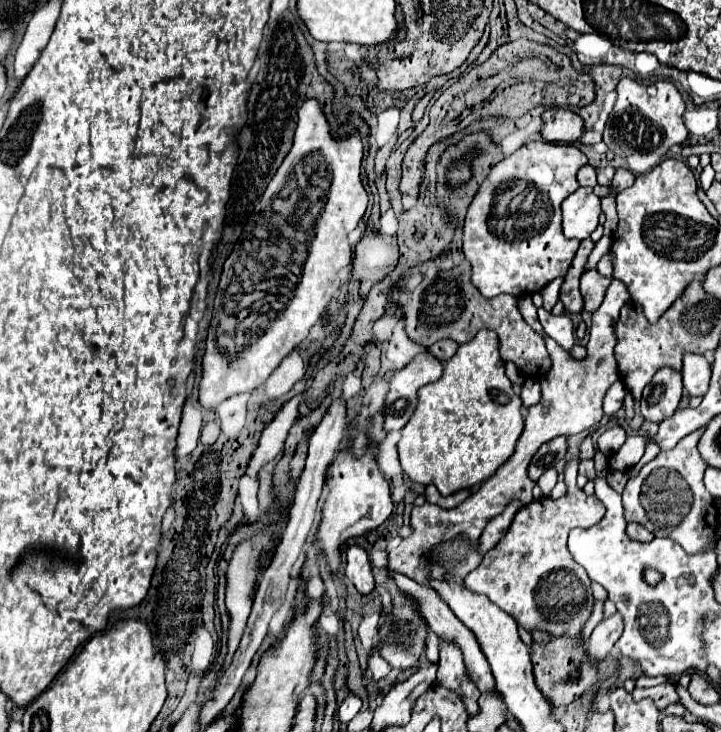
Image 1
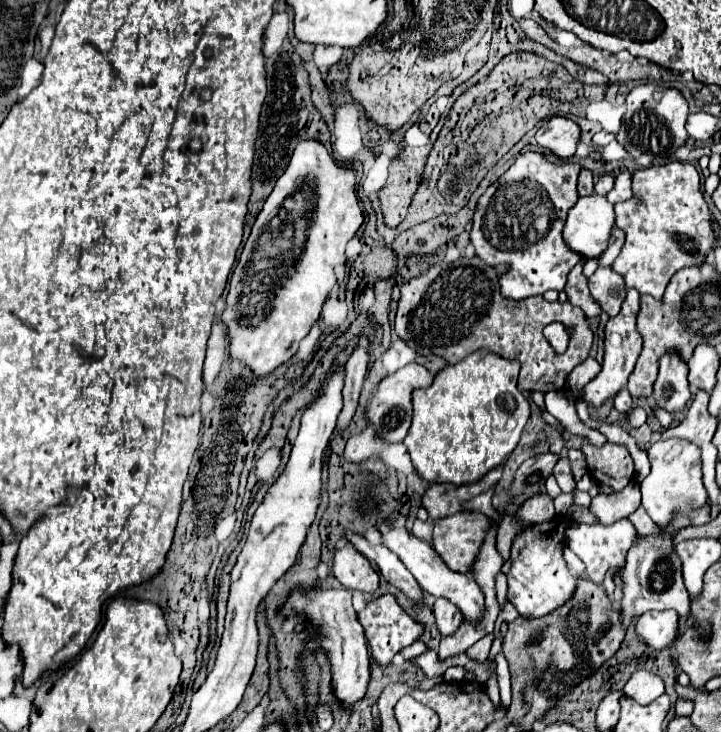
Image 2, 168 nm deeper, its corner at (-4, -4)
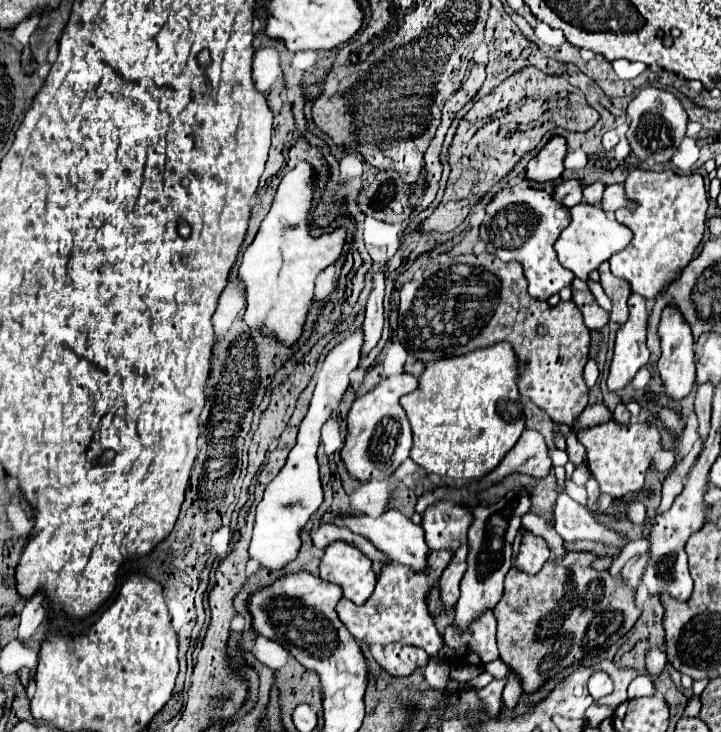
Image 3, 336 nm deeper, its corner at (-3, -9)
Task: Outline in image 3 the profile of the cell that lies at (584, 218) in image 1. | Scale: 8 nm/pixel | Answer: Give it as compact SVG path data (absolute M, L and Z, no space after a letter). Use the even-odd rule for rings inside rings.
M582 202L582 204L570 208L570 216L572 216L572 222L560 234L560 238L556 242L556 252L558 252L560 264L564 264L568 270L572 270L576 274L576 278L588 280L588 274L592 270L596 270L604 260L610 260L612 254L616 254L628 246L628 242L632 240L632 232L630 232L630 228L626 228L624 224L620 224L612 216L608 216L596 204Z

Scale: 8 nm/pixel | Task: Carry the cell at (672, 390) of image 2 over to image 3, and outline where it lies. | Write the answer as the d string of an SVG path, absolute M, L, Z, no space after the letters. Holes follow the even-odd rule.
M666 306L666 310L662 310L662 316L660 316L658 332L660 332L660 340L662 340L662 356L658 360L658 372L662 376L666 394L672 400L682 400L690 394L694 380L696 380L692 328L688 326L688 322L684 322L684 314L680 314L678 306Z

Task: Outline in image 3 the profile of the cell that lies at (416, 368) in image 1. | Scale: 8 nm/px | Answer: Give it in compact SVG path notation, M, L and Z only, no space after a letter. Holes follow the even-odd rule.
M398 374L382 380L374 390L354 400L348 412L348 434L340 450L340 458L352 478L360 482L382 480L392 476L398 466L408 458L412 448L412 430L406 412L400 406L400 396L416 390L418 380L410 374Z

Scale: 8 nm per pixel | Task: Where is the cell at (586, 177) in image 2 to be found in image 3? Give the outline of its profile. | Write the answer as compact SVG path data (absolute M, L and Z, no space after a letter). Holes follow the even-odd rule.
M564 180L554 186L552 194L556 202L560 202L566 208L572 208L582 202L582 184L578 180Z

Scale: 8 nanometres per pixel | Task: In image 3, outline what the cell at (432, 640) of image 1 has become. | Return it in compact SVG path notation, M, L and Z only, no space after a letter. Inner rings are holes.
M392 644L384 646L382 658L376 660L390 676L410 676L418 668L426 668L430 662L430 656L414 646L404 646L404 644Z

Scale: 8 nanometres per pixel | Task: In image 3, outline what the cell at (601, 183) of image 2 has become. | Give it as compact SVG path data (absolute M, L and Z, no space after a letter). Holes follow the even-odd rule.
M594 182L594 184L586 186L582 194L584 194L584 202L586 204L600 204L602 194L604 194L604 184L602 182Z

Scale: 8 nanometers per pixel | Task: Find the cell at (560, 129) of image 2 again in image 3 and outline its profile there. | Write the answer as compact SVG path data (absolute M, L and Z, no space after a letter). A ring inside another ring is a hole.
M554 136L542 148L542 152L538 152L538 156L528 162L528 168L524 174L526 180L548 182L548 180L560 178L560 174L564 172L564 164L562 164L564 156L566 156L566 140L562 136Z

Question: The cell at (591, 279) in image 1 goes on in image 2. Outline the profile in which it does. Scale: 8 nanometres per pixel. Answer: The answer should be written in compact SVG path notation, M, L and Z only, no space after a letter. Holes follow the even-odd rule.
M599 267L589 277L589 291L607 315L613 317L619 313L619 307L625 299L625 283L623 277L617 275L611 267Z

